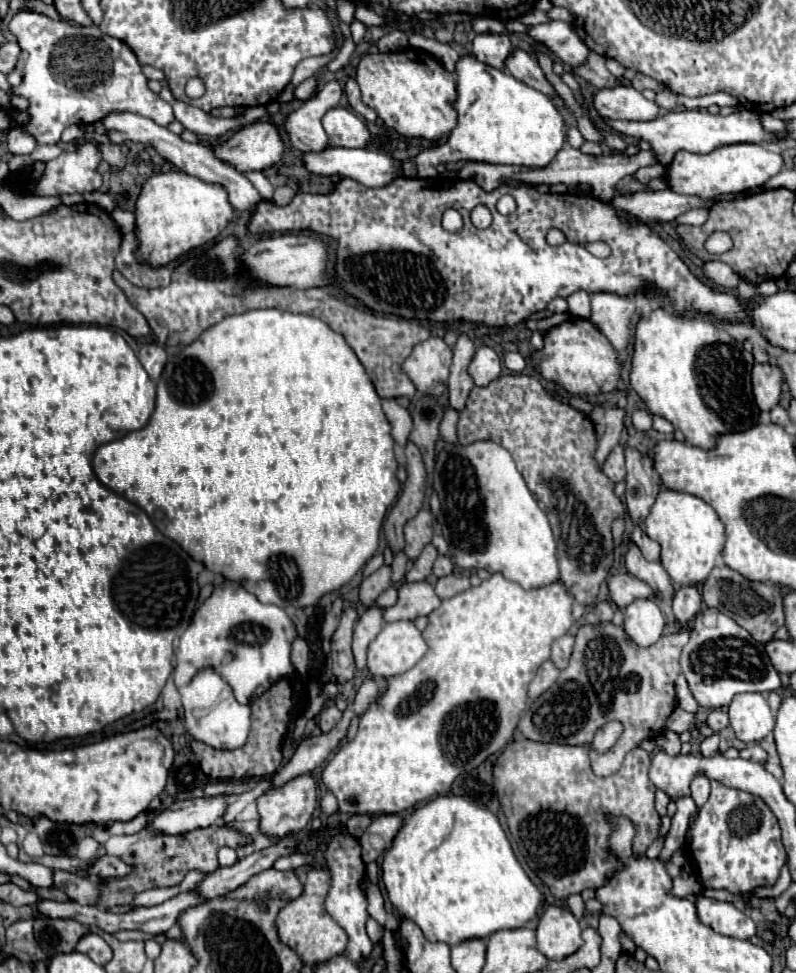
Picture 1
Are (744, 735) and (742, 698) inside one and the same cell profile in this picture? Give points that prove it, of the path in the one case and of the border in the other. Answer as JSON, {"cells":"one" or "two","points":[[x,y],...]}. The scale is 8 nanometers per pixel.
{"cells":"one","points":[[745,735],[747,714]]}

